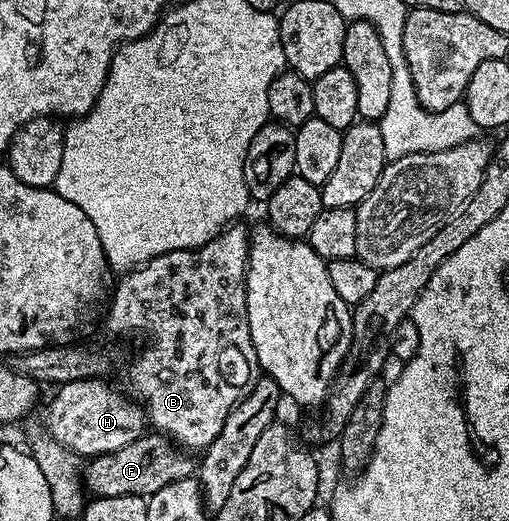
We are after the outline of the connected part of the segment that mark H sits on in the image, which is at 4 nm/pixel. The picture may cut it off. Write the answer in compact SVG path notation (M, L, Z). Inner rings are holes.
M94 378L59 386L46 411L45 434L79 457L112 453L147 434L145 410L133 398L125 394L122 396L116 388L106 383L105 378Z

